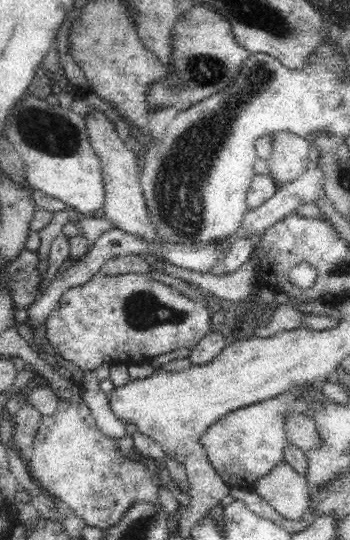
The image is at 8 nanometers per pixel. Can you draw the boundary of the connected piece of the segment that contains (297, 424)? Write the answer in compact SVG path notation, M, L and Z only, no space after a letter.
M290 415L285 420L285 431L287 440L304 452L319 449L323 445L315 420L306 415Z

